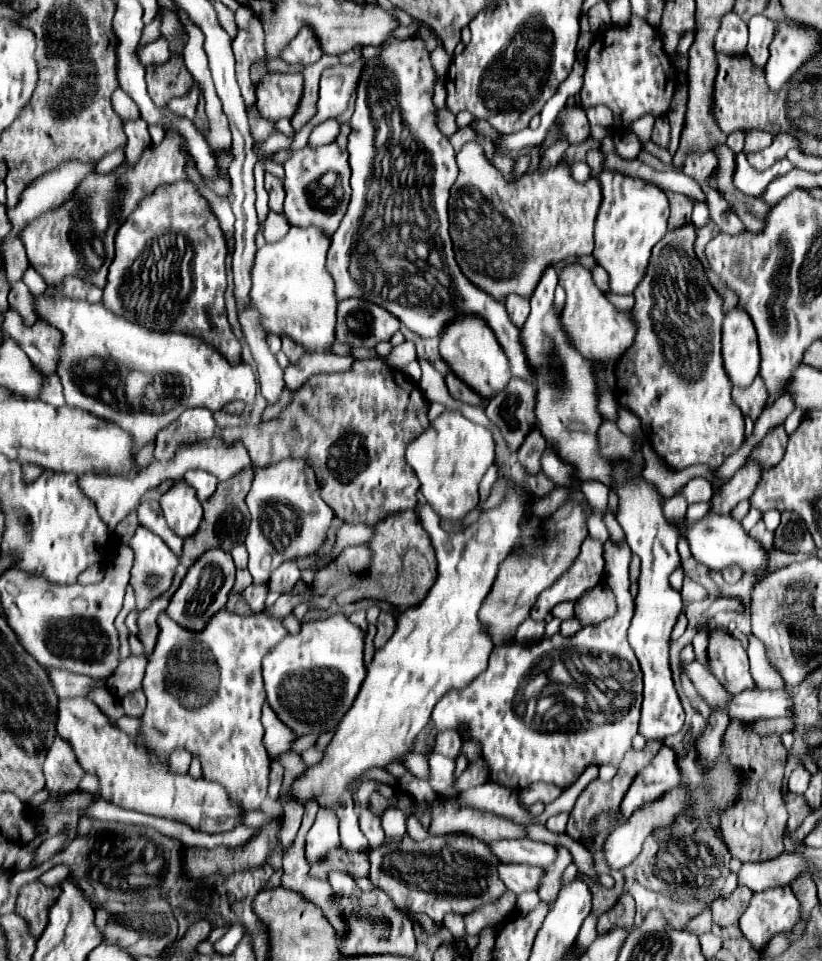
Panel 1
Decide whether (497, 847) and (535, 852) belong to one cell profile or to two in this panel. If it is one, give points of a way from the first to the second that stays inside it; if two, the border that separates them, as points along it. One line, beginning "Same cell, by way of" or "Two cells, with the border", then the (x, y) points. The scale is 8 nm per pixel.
Same cell, by way of (534, 854)

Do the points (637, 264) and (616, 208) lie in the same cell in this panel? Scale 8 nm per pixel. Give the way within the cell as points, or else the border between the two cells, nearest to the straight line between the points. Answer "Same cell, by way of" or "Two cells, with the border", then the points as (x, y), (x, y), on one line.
Same cell, by way of (627, 237), (631, 208)

